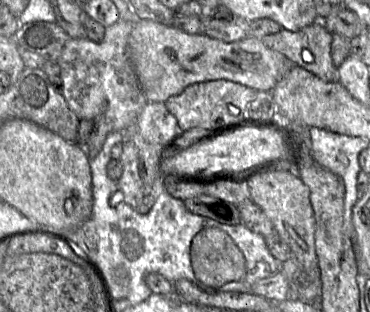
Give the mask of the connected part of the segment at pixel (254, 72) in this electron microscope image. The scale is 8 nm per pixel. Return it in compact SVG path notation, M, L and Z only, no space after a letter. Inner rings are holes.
M151 20L135 23L127 50L148 102L165 102L192 84L219 79L239 83L255 91L271 92L294 65L283 54L251 36L234 42L223 42L205 34L188 34Z

